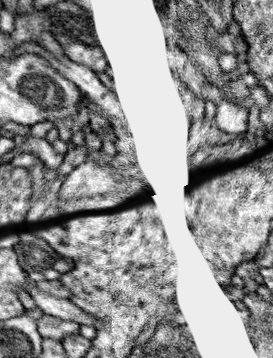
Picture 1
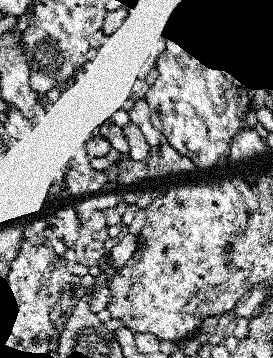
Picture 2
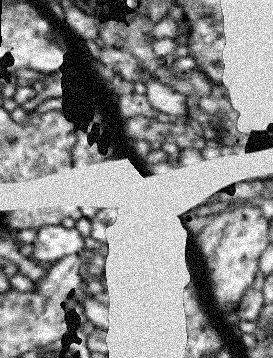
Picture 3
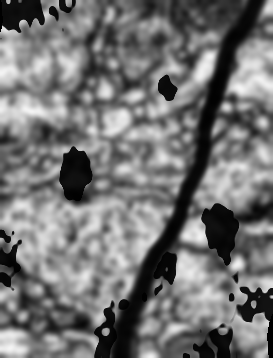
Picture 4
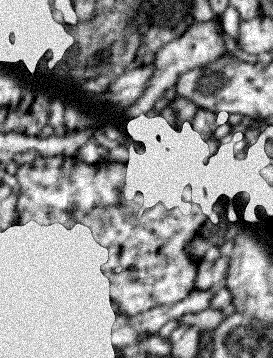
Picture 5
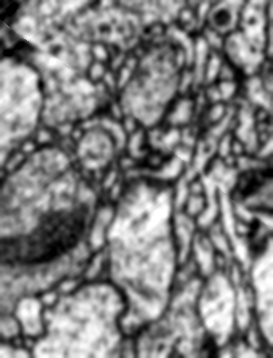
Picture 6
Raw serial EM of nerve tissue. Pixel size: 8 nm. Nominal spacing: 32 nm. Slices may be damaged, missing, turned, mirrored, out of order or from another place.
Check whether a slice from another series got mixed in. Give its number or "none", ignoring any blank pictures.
6

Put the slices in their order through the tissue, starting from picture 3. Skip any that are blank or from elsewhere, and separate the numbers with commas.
3, 1, 4, 2, 5

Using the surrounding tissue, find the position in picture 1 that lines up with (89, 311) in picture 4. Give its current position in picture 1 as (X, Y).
(158, 293)

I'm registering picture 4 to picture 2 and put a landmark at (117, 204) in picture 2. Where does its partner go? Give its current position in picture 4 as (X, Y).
(118, 156)

